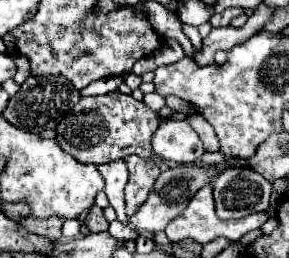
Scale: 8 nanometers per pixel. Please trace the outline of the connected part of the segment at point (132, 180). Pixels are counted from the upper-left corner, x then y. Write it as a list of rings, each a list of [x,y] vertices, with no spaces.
[[[129,155],[123,159],[129,169],[129,181],[125,185],[125,205],[127,205],[127,217],[133,217],[137,209],[147,199],[147,193],[153,189],[153,183],[157,181],[161,169],[153,159],[141,159],[135,155]]]

